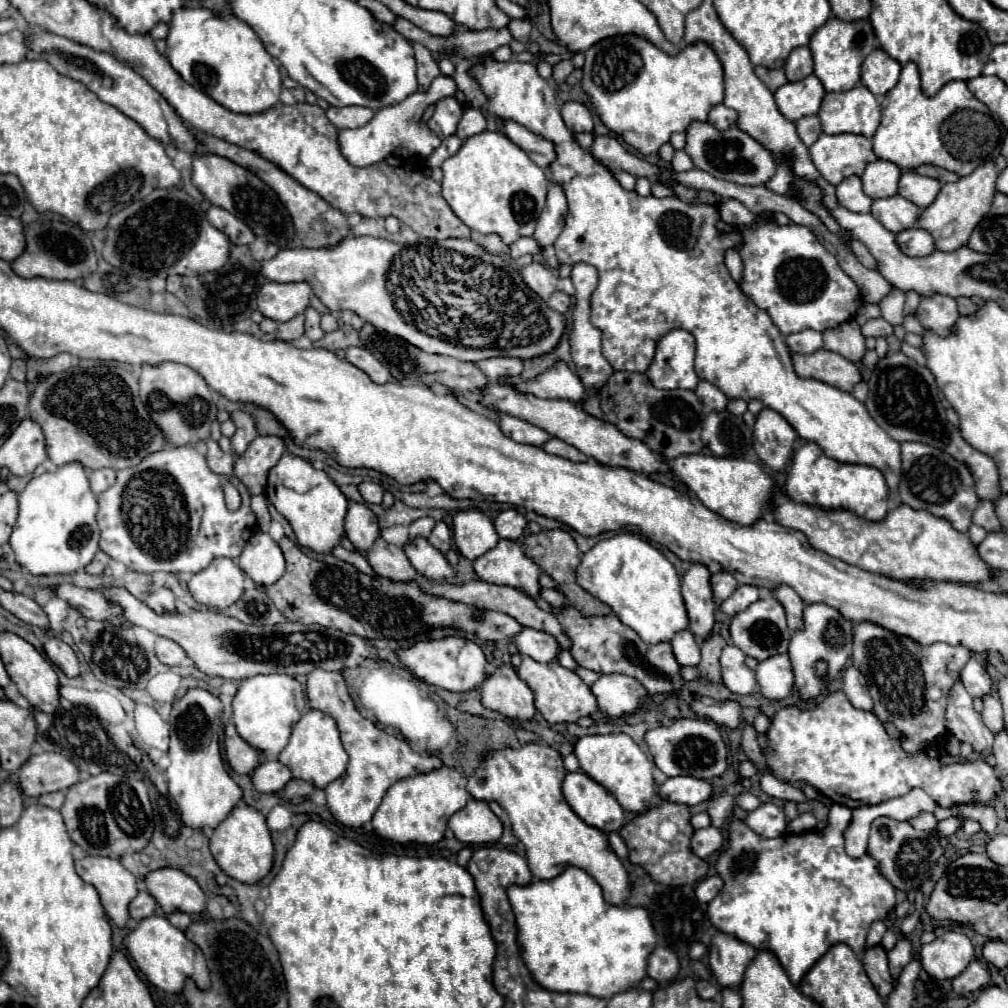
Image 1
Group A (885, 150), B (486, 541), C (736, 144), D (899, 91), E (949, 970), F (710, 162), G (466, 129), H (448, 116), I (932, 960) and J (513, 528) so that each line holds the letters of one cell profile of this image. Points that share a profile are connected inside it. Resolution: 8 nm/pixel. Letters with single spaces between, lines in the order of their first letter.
A D
B
C F
E I
G
H
J

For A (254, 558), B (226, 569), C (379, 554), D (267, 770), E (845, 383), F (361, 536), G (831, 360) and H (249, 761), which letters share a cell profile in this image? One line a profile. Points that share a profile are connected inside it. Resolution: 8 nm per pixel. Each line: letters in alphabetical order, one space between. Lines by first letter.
A
B
C
D
E G
F
H

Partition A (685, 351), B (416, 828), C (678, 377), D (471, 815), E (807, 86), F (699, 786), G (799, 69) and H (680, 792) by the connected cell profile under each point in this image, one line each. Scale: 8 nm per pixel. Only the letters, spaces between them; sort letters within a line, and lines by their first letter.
A C
B
D
E
F H
G

